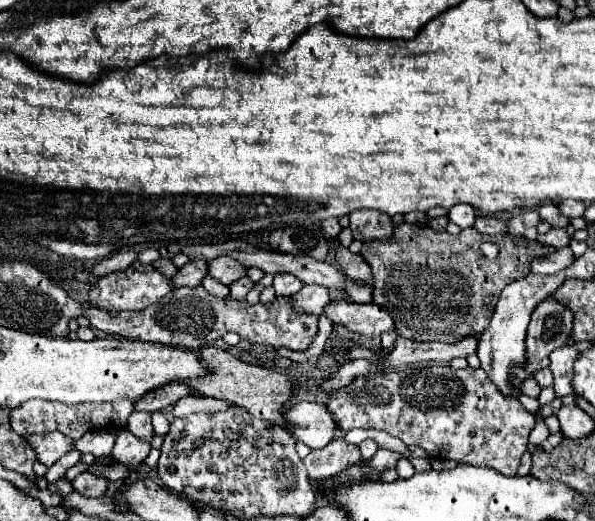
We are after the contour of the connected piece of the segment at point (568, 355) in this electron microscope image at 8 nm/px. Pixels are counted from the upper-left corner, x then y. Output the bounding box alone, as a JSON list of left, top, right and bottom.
[550,345,578,397]

